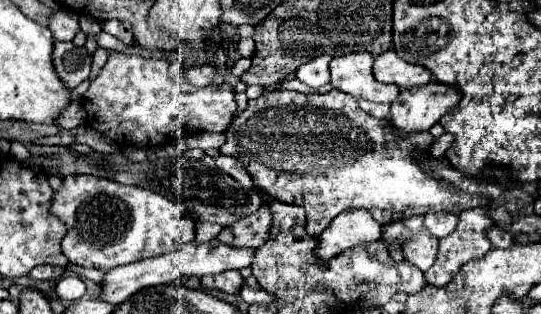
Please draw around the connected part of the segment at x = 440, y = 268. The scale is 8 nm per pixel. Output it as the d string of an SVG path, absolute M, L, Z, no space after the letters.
M470 208L470 210L464 210L460 214L460 222L456 226L456 230L446 236L446 238L440 238L438 240L438 254L436 254L436 262L432 264L432 268L424 274L428 284L432 286L444 286L448 284L448 280L468 262L468 260L474 260L474 258L480 258L484 256L492 244L490 240L486 238L486 230L490 230L494 226L494 220L490 218L488 214L488 208Z

